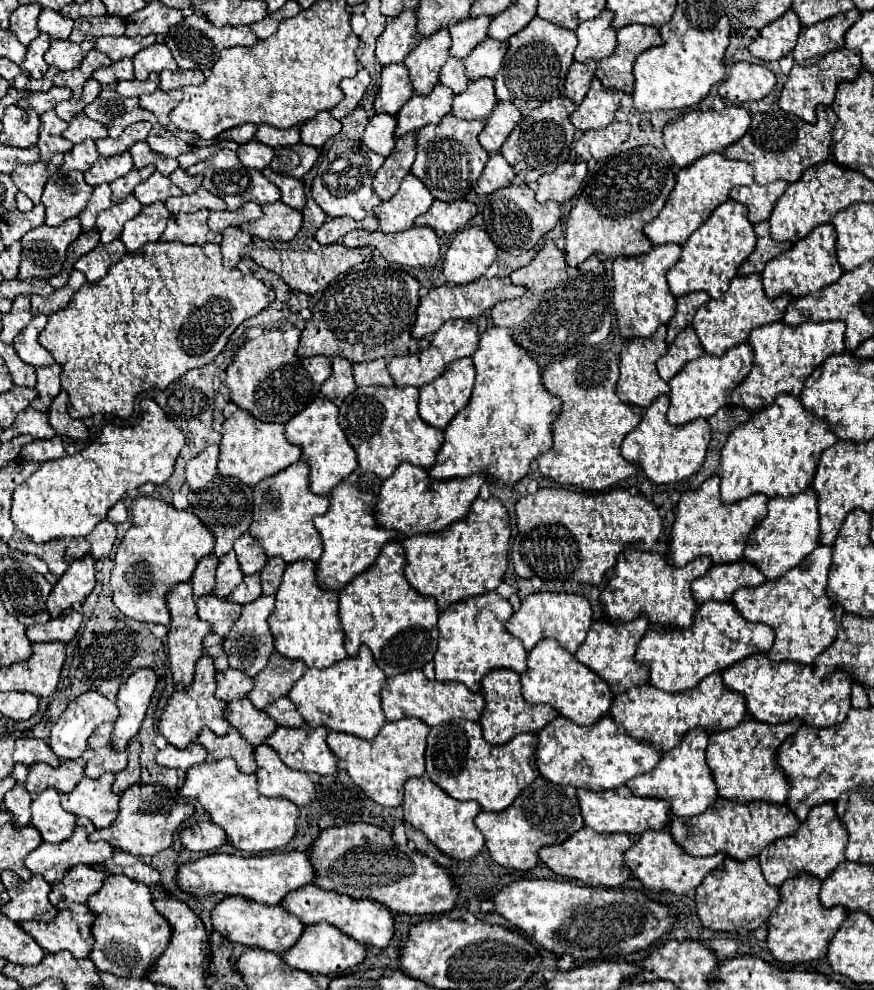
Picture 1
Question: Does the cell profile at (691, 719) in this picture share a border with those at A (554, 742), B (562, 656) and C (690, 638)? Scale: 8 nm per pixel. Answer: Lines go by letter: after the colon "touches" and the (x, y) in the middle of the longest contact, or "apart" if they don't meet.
A: touches (632, 736)
B: touches (611, 704)
C: touches (682, 690)

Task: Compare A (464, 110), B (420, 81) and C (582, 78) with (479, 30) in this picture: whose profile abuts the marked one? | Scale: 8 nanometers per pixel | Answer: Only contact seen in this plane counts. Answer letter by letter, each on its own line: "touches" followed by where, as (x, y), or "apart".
A: apart
B: touches (450, 41)
C: apart

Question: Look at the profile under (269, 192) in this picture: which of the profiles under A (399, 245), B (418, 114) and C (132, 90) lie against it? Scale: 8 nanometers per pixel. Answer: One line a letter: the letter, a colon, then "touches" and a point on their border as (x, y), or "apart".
A: apart
B: apart
C: apart

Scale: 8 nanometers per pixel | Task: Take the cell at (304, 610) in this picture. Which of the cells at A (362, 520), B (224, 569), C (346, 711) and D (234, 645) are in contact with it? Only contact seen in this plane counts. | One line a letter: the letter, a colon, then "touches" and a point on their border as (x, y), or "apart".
A: touches (318, 584)
B: apart
C: touches (328, 666)
D: touches (268, 624)

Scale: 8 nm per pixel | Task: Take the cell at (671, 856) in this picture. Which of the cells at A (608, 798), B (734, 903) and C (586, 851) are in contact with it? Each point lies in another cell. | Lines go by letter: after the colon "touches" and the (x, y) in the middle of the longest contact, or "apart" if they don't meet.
A: touches (651, 829)
B: touches (709, 872)
C: touches (624, 854)

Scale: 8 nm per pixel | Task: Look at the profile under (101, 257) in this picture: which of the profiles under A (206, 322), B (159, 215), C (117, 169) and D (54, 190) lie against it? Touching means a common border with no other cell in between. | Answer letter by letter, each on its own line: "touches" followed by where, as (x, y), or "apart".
A: touches (107, 271)
B: touches (123, 244)
C: apart
D: apart

